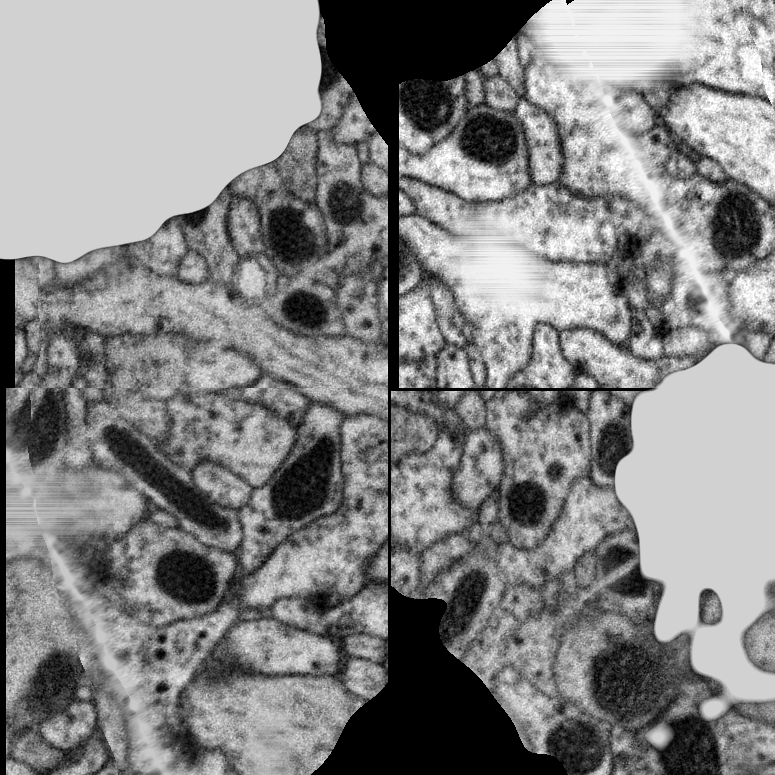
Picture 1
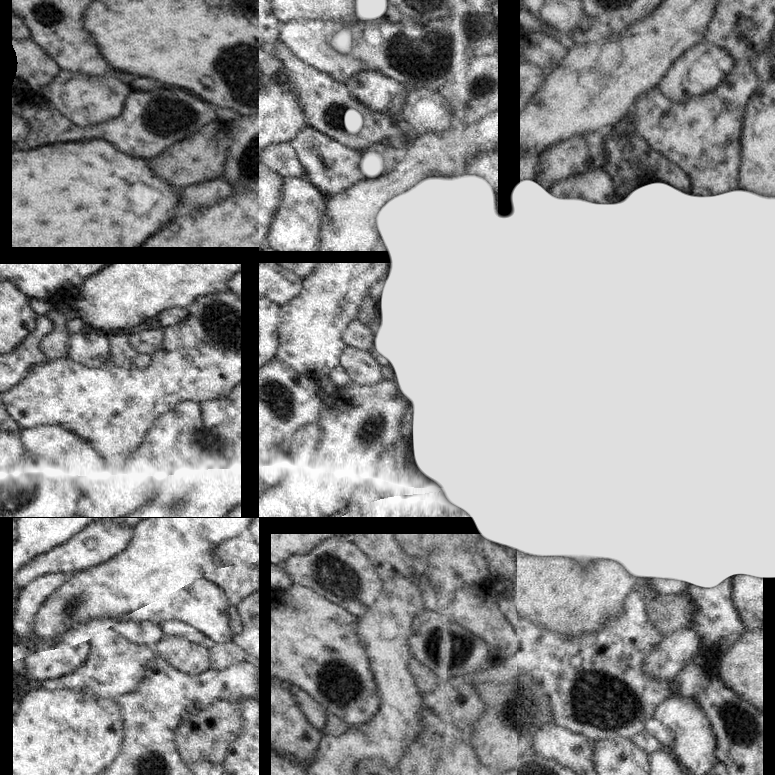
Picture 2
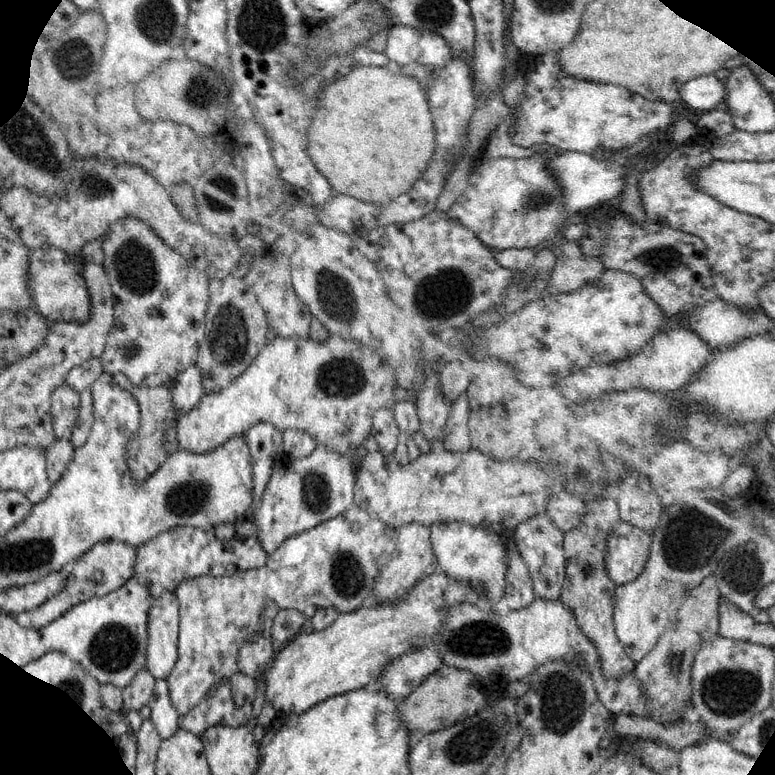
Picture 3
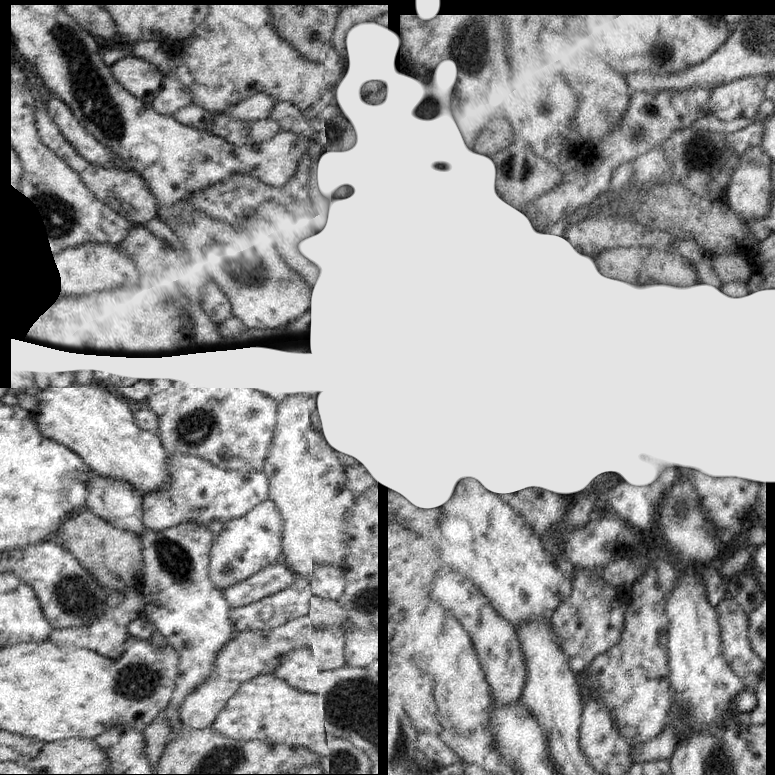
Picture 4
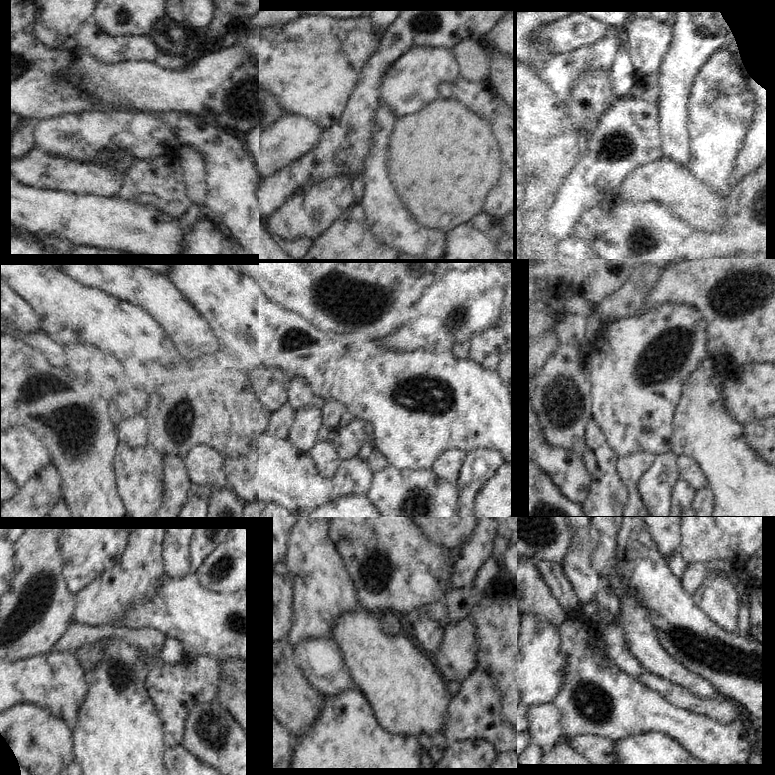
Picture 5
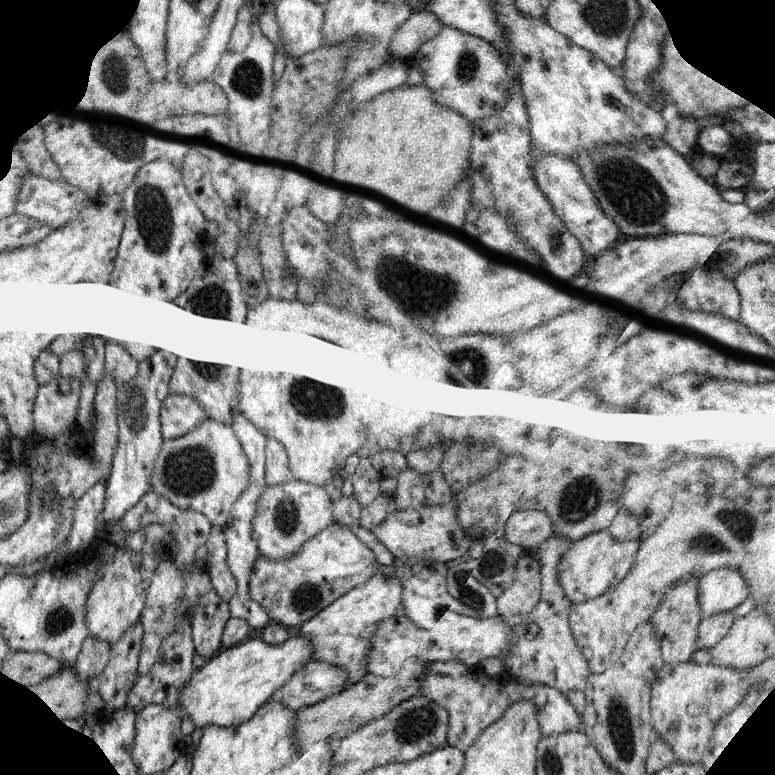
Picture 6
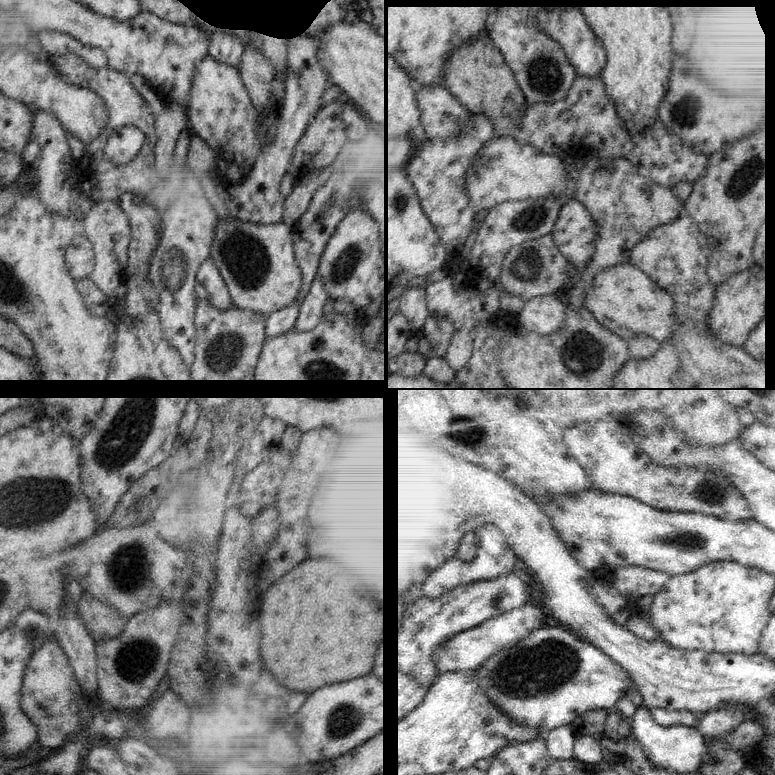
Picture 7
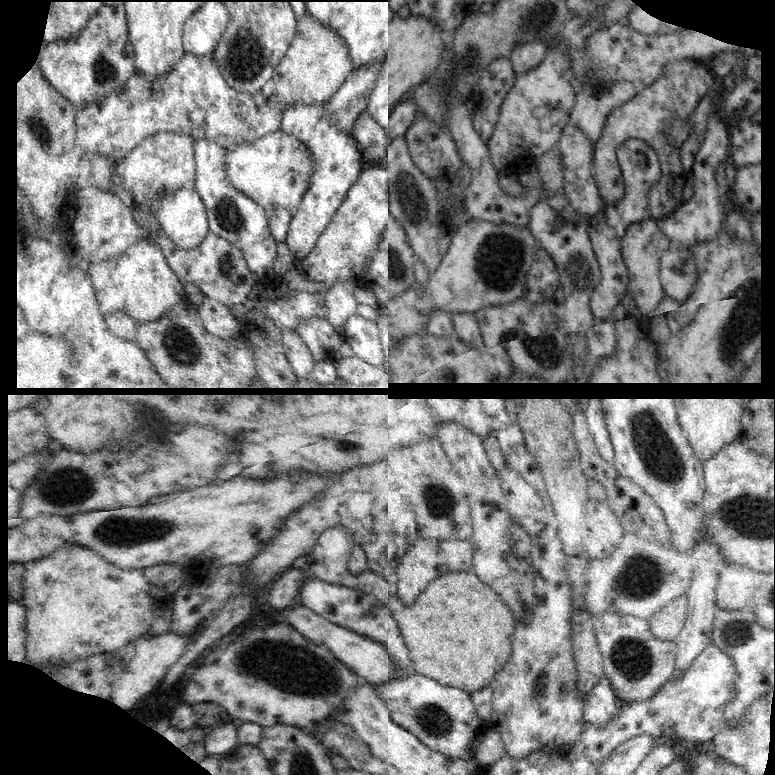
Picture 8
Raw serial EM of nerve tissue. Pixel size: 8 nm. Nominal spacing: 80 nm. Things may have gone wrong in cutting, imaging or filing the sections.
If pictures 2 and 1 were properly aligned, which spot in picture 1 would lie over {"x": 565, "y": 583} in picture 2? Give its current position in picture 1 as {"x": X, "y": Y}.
{"x": 760, "y": 647}

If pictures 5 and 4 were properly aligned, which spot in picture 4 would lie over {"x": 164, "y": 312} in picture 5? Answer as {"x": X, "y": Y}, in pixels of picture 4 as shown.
{"x": 472, "y": 619}

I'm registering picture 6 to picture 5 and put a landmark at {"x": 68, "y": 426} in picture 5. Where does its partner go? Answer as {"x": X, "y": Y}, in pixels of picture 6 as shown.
{"x": 693, "y": 546}

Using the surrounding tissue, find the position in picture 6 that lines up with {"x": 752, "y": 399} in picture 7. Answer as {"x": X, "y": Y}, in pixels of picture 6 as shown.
{"x": 731, "y": 507}

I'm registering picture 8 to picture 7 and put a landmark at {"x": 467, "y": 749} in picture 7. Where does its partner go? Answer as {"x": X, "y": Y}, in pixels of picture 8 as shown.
{"x": 348, "y": 749}

